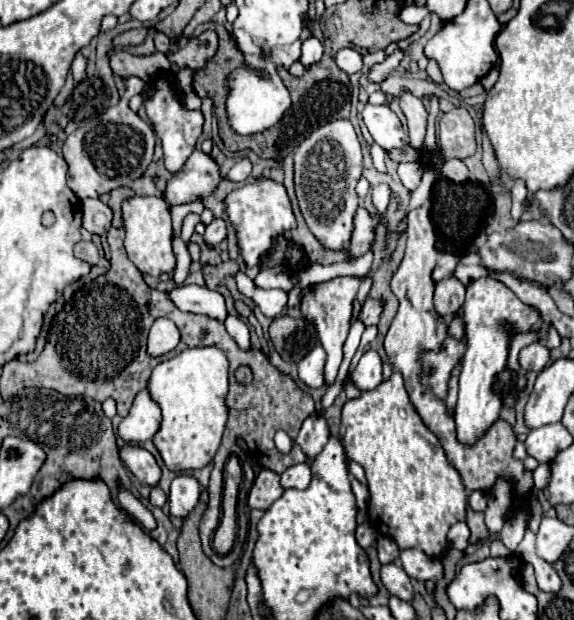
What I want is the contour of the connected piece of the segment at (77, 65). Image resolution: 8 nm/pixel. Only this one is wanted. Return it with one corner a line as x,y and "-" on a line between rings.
81,52
75,54
75,60
71,64
71,72
73,72
73,78
75,82
79,82
83,76
85,76
85,56

